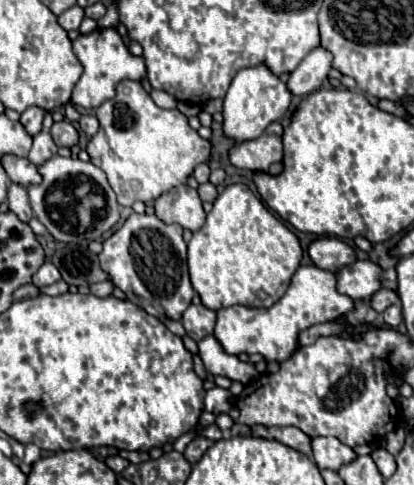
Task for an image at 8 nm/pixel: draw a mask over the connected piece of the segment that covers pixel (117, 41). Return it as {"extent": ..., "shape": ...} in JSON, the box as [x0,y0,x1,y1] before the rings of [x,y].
{"extent":[72,29,146,109],"shape":[[[96,29],[88,35],[80,35],[74,41],[74,53],[84,65],[84,73],[78,79],[74,91],[72,91],[72,103],[84,109],[96,109],[100,103],[112,99],[116,95],[116,85],[124,79],[134,79],[140,81],[146,77],[146,65],[142,57],[136,57],[128,51],[124,45],[120,33],[116,29]]]}

